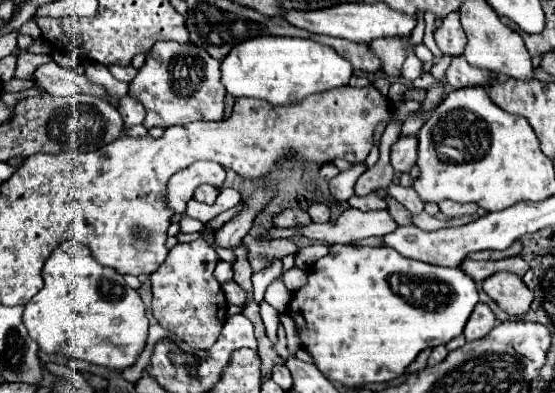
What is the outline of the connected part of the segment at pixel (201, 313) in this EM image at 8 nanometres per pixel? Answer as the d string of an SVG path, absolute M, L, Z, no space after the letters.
M199 237L197 241L175 245L169 251L165 263L155 273L151 273L153 317L163 329L167 329L175 339L179 339L173 341L173 345L187 357L187 371L193 377L197 375L199 367L195 351L215 345L227 319L227 299L221 291L221 285L213 277L217 263L219 257L215 249L203 237Z

